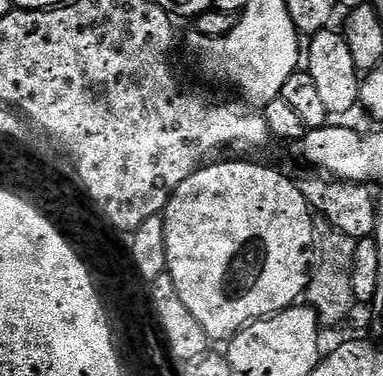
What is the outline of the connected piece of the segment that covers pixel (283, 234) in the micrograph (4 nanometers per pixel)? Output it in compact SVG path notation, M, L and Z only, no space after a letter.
M212 163L187 177L169 196L169 206L163 212L167 274L175 281L183 305L203 325L210 340L228 341L256 319L286 311L308 292L315 215L300 186L283 172L261 163Z

